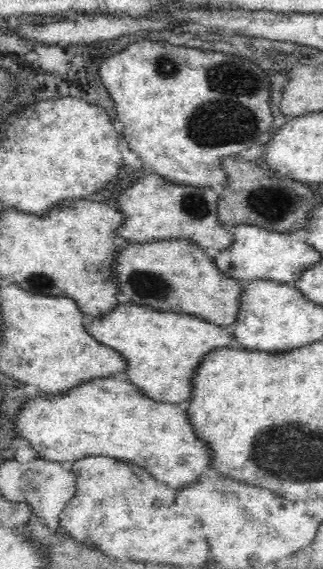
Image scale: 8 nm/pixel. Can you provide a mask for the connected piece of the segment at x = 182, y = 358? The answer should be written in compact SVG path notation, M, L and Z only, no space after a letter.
M118 303L112 311L103 316L85 318L85 328L97 342L116 350L124 358L126 375L130 383L140 389L146 397L162 403L180 403L189 399L188 379L192 379L192 371L196 371L196 363L200 363L200 355L206 355L218 347L232 347L232 325L219 326L196 319L192 315L184 315L174 311L158 311L142 304Z

